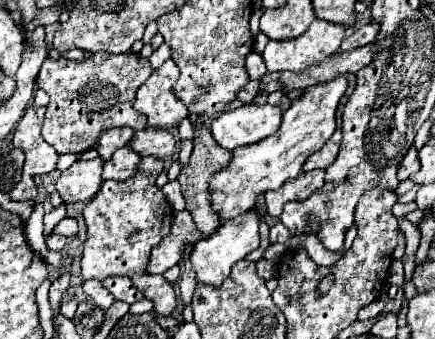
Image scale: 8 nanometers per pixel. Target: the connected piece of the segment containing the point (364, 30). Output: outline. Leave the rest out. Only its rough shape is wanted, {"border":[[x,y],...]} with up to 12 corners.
{"border":[[361,25],[345,37],[337,53],[373,43],[379,25]]}

